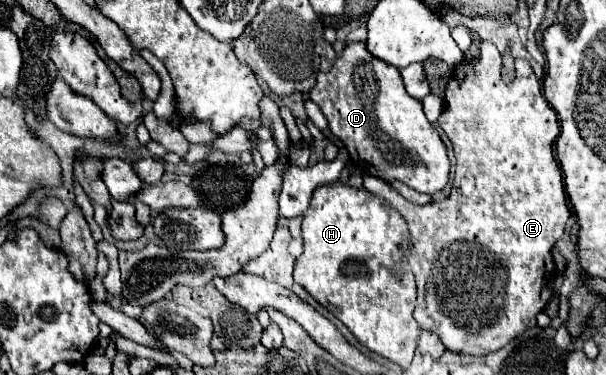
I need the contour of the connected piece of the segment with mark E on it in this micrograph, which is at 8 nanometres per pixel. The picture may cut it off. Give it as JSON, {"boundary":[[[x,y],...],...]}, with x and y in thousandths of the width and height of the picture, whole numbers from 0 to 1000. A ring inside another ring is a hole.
{"boundary":[[[795,109],[785,163],[752,173],[736,232],[736,291],[723,328],[752,413],[749,493],[733,536],[710,547],[673,541],[644,488],[607,467],[601,467],[601,499],[644,536],[663,568],[680,621],[683,653],[673,707],[690,760],[683,824],[690,867],[719,888],[743,936],[805,947],[828,931],[868,877],[884,872],[884,840],[911,797],[917,717],[908,664],[931,627],[944,573],[931,515],[927,456],[911,408],[911,381],[921,365],[921,312],[898,264],[875,168],[851,157],[851,205],[832,221],[825,200],[825,136],[809,109]]]}

